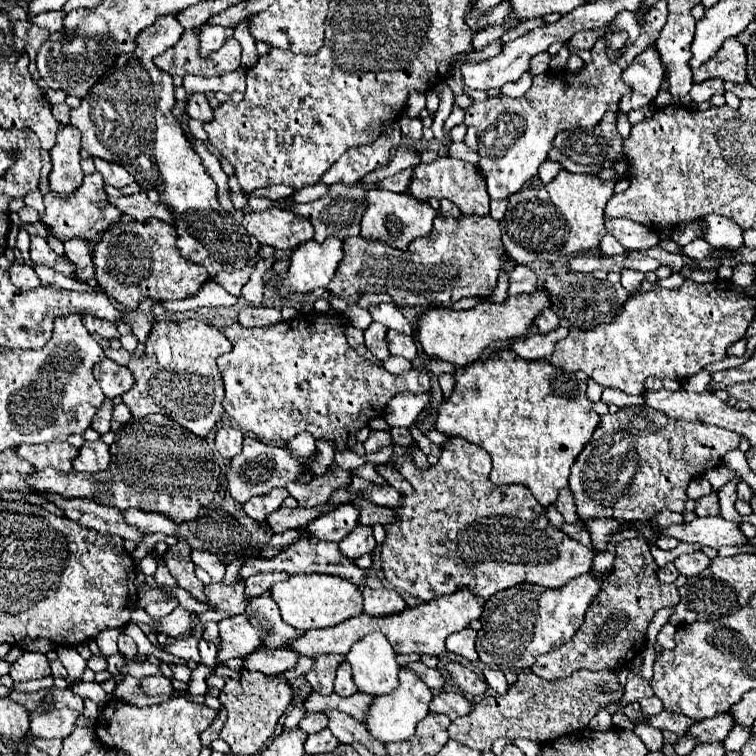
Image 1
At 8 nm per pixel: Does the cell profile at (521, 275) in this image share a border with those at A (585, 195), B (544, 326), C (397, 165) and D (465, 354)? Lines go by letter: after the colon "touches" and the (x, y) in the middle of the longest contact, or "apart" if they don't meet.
A: touches (523, 264)
B: apart
C: apart
D: touches (522, 293)

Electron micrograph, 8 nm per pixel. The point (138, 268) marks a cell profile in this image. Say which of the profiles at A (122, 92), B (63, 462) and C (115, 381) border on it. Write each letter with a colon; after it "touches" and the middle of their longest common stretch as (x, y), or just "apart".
A: touches (183, 255)
B: apart
C: apart

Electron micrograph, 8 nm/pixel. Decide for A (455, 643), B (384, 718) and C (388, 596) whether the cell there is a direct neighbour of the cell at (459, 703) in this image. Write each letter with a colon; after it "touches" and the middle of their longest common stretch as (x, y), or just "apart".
A: apart
B: touches (429, 703)
C: apart

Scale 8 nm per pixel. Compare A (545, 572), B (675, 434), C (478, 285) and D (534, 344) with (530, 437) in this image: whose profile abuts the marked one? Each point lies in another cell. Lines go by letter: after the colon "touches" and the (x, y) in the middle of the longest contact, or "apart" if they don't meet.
A: touches (491, 469)
B: touches (581, 451)
C: apart
D: touches (526, 358)

